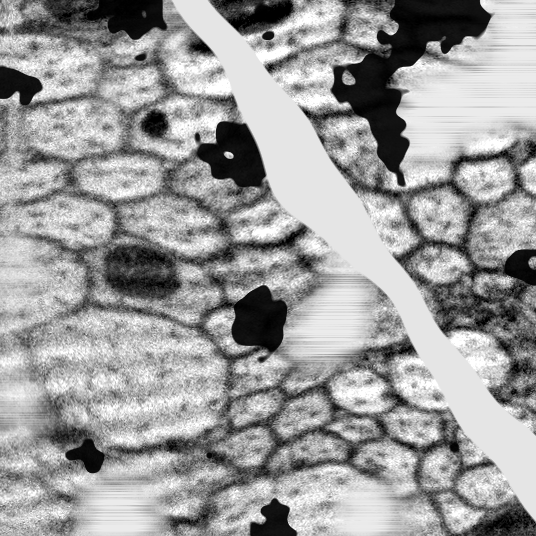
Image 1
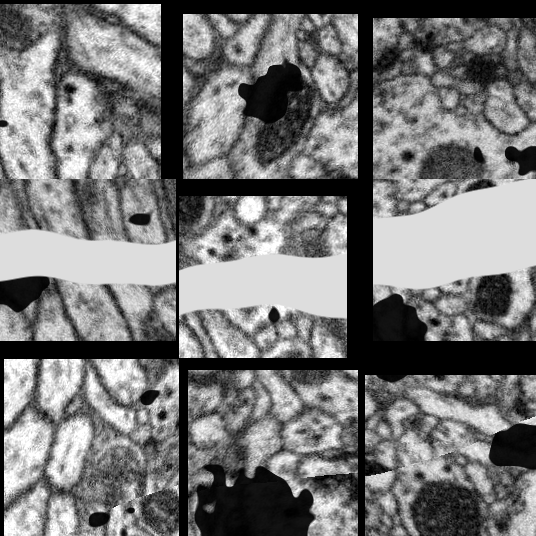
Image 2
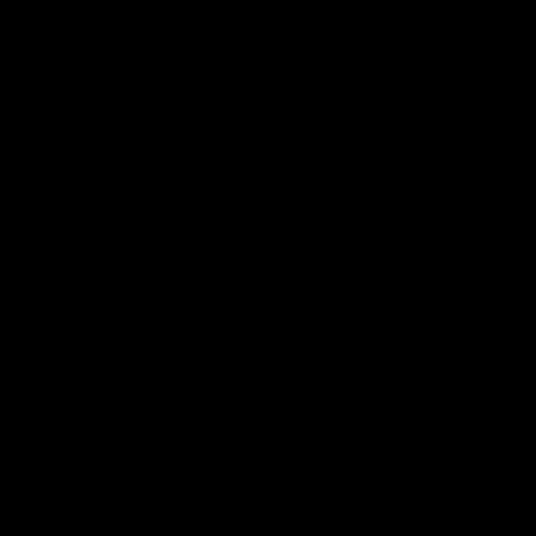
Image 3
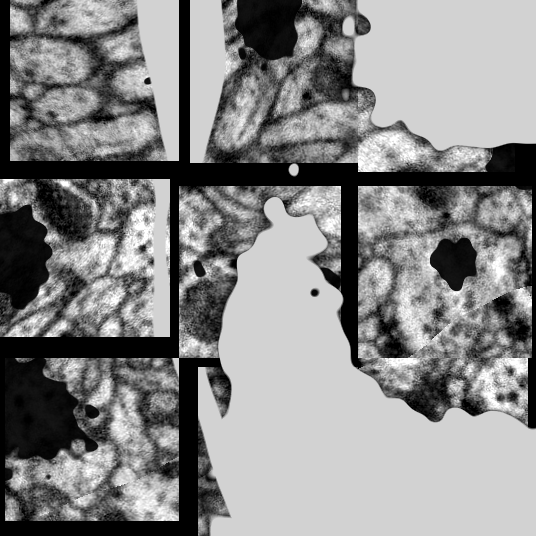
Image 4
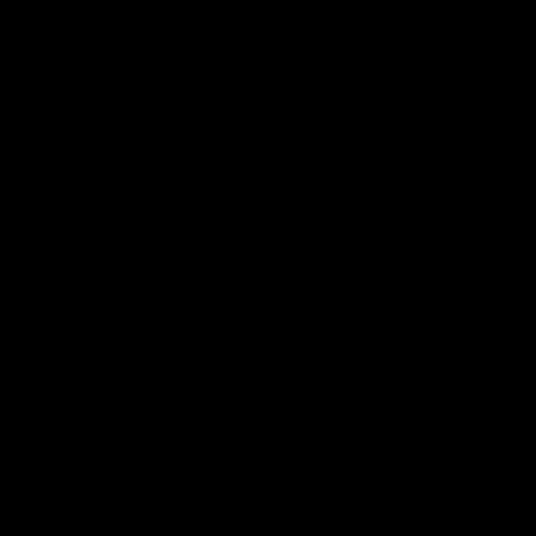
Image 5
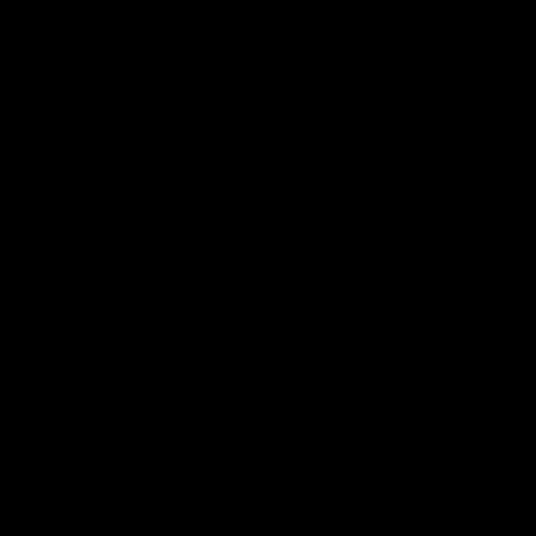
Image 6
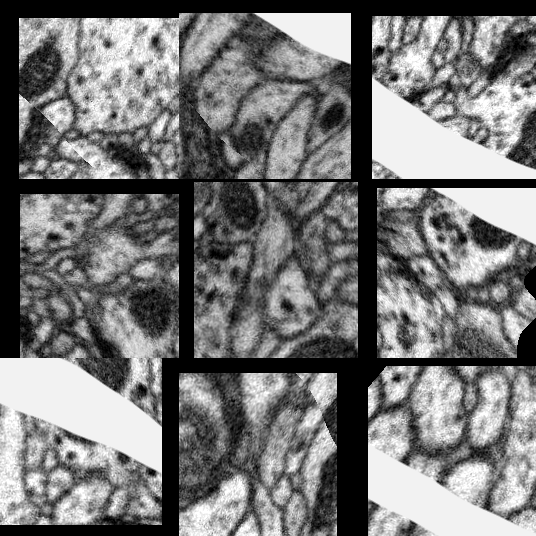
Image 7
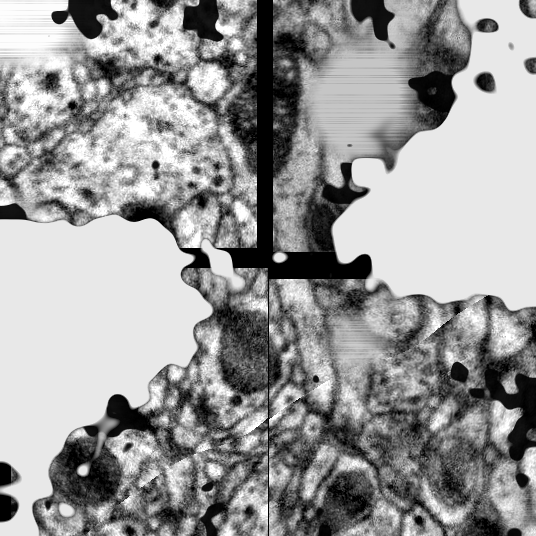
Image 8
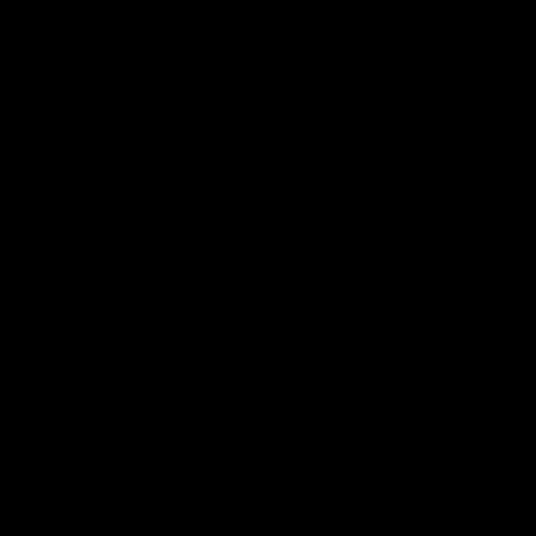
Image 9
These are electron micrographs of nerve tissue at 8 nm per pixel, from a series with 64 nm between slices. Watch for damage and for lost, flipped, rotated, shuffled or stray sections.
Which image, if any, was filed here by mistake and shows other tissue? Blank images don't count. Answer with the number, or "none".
1

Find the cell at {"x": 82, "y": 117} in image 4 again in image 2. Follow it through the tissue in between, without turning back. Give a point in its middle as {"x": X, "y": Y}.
{"x": 74, "y": 438}

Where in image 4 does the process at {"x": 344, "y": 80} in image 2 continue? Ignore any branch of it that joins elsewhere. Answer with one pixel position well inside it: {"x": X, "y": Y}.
{"x": 498, "y": 210}

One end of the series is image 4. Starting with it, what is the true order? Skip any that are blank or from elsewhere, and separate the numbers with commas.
4, 7, 8, 2

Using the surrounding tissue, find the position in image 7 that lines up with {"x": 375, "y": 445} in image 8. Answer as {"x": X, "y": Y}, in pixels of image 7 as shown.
{"x": 252, "y": 212}

